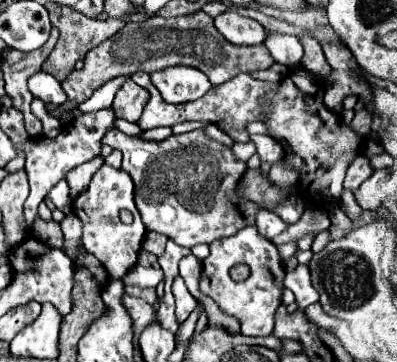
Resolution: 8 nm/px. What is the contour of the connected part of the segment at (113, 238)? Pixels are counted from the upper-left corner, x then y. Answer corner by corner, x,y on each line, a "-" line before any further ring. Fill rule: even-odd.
102,165
100,171
94,175
90,187
78,195
74,199
74,213
80,217
82,225
84,225
84,249
94,255
104,269
108,269
108,277
110,279
122,279
134,265
142,247
142,239
144,239
144,223
140,219
140,213
134,205
134,183
130,179
130,175
122,169
114,169
110,165
-
122,209
128,209
134,215
134,223
132,225
124,225
118,217
118,213

